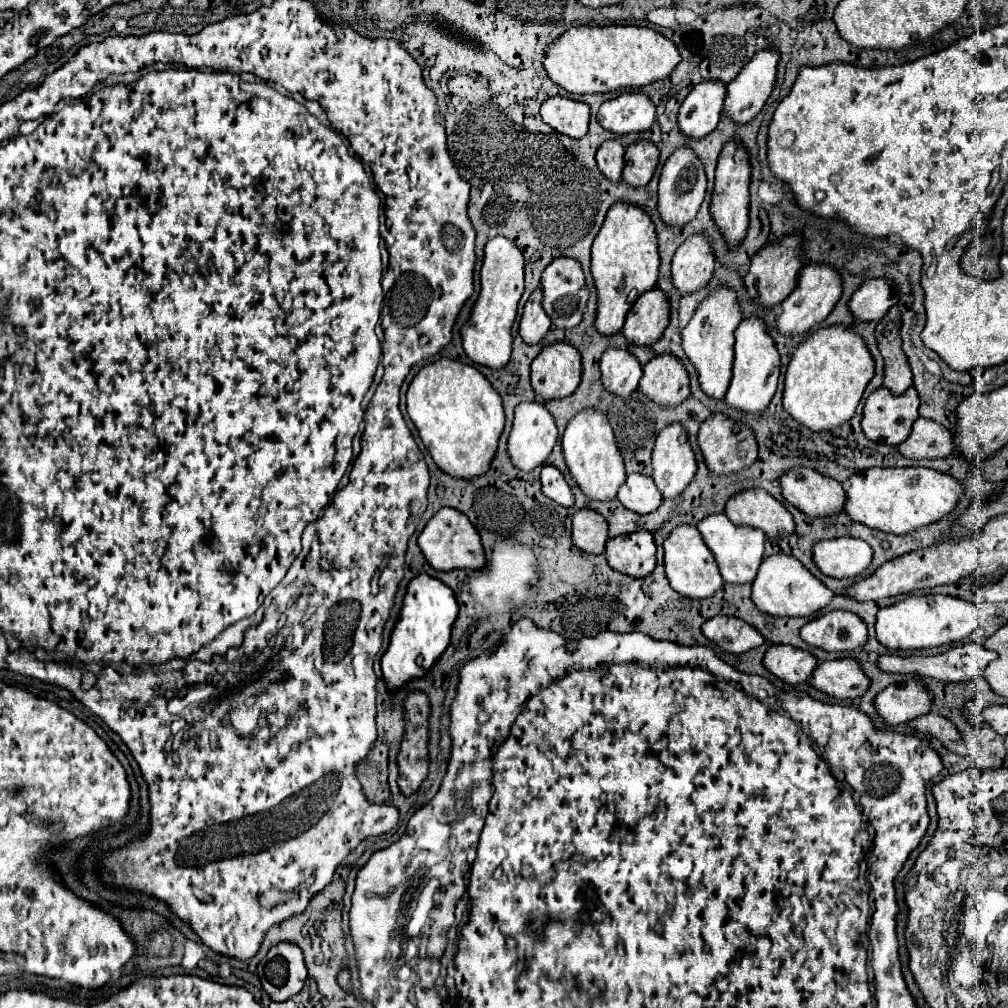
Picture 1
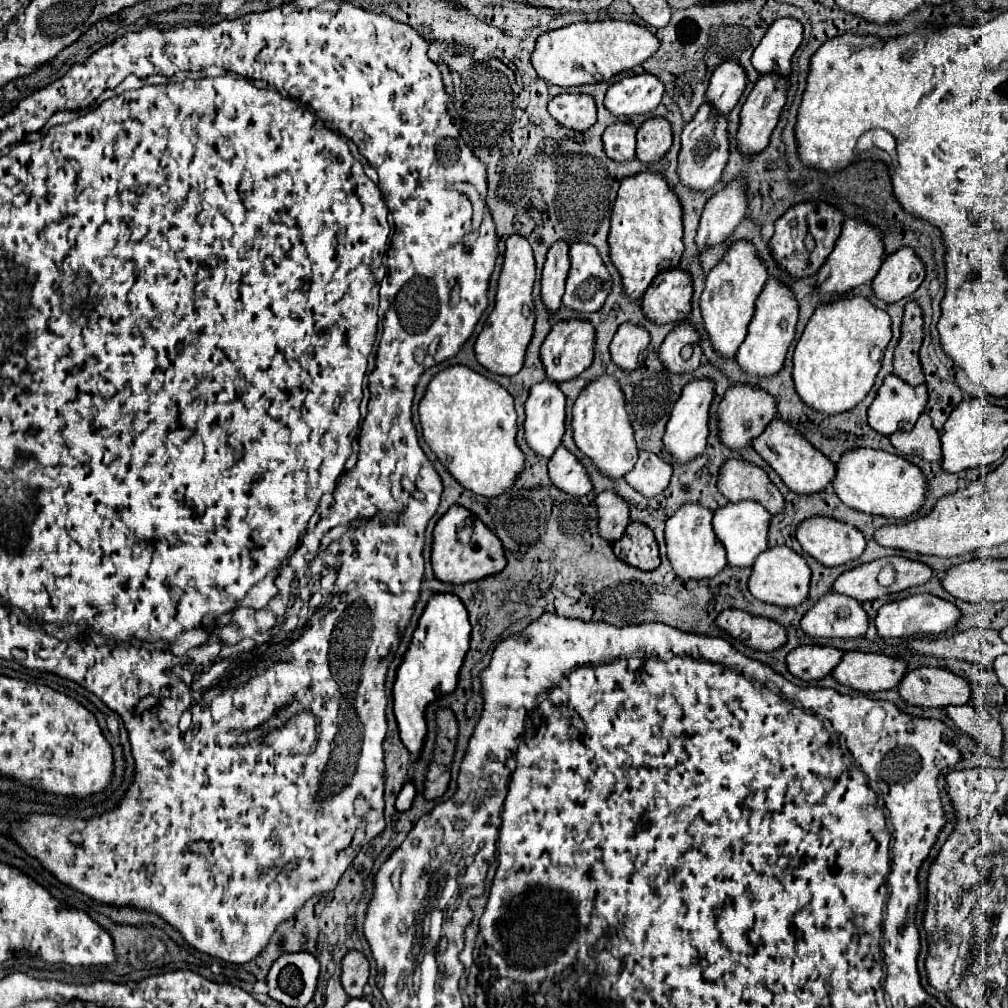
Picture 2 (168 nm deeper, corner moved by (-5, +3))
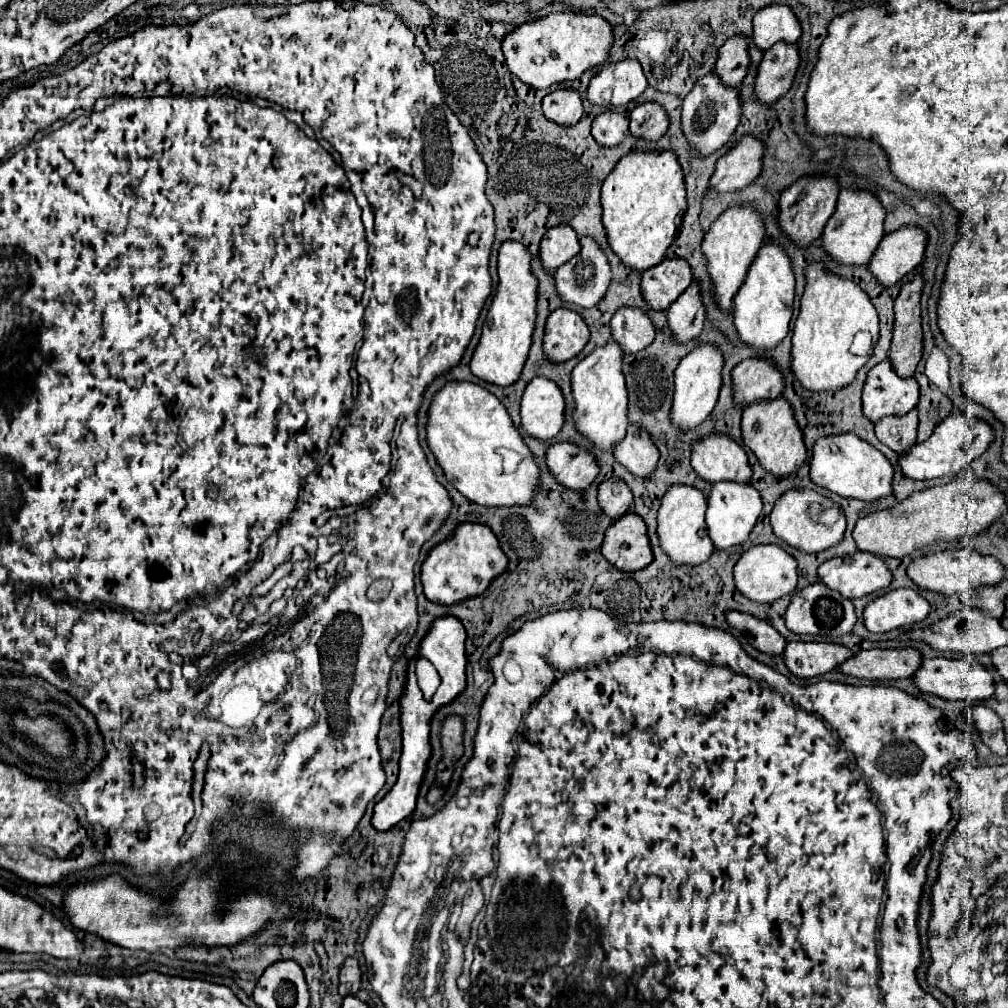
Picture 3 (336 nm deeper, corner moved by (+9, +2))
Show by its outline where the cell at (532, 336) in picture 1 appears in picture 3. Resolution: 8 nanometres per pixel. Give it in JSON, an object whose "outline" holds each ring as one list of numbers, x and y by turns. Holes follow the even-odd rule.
{"outline":[[553,226,549,232,545,232,545,238,541,240,541,262,545,270,555,272,557,266,565,264,579,250,579,236,571,226]]}

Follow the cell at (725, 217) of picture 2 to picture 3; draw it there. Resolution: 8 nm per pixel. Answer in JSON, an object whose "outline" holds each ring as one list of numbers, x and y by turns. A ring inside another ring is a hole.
{"outline":[[743,134,739,142,717,160,711,188,717,192,735,192,751,184,763,168,765,142,753,134]]}

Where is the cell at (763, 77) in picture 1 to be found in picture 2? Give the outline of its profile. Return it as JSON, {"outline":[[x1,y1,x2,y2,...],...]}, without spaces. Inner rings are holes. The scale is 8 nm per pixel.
{"outline":[[779,19,779,21,775,21,775,25,771,25,771,29,765,33,763,41,759,43,759,47,755,49,755,53,751,57,751,63,753,63,755,71,759,75,775,73,777,77,787,77,789,71,791,71,791,57,797,51,801,39,803,39,803,27,801,27,799,21,795,21,795,19]]}

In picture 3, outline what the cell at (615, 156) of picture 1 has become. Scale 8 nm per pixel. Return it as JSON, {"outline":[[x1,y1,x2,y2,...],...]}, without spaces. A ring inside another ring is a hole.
{"outline":[[603,112,595,116,591,134,601,146,617,146,623,142,625,134,629,130,629,118,619,112]]}

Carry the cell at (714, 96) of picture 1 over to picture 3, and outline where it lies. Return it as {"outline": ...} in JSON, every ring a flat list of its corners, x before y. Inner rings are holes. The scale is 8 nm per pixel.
{"outline":[[737,34,725,42,719,50,719,60,715,72,721,74,725,84,739,86,749,70,749,44,751,40,745,34]]}

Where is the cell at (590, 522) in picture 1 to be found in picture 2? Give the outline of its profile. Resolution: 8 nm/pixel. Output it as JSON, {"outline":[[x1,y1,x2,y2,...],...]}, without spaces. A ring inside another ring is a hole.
{"outline":[[611,491,597,495,595,505,599,519,597,525,599,537,607,539,609,543,617,541,625,533,625,527,629,525,629,507]]}

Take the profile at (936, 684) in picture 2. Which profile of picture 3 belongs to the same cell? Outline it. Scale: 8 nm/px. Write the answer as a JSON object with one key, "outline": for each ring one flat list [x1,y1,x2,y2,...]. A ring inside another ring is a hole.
{"outline":[[931,658,923,660,921,668,915,674,915,684,929,694,947,698,947,700,987,700,993,696,995,678,981,666,975,658]]}

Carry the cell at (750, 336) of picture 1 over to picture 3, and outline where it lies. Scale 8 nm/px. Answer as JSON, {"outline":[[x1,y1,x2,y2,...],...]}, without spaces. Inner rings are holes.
{"outline":[[763,242,757,250,755,260,751,262,745,282,733,298,735,326,739,340,753,346,761,354,775,348,785,334,789,332,789,322,793,314,793,296,795,296,795,276,791,270,791,260,777,242]]}

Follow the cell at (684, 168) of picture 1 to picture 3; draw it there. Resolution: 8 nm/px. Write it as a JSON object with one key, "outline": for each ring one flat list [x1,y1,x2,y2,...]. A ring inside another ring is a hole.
{"outline":[[715,72,701,76,683,100,683,132,685,136,689,136,693,152,705,158,719,150,725,142,731,140,735,128,741,122,741,114,743,108,739,86,725,86]]}

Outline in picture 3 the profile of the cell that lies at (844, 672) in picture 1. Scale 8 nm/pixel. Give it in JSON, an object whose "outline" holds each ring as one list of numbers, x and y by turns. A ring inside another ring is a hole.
{"outline":[[915,648,901,650,861,650,839,666,843,674,869,680,909,678,921,666,921,652]]}

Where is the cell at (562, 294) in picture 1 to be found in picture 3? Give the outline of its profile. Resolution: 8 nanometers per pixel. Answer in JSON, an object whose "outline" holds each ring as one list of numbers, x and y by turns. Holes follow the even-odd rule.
{"outline":[[583,236,579,242,581,242,581,252,557,268,555,282,557,282,557,290,563,300,573,302,583,308,593,308,605,296,609,288,611,266,609,266,605,252,599,248,599,244,593,238]]}

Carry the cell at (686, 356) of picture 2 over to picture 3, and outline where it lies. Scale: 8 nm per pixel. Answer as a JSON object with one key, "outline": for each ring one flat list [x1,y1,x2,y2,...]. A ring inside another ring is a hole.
{"outline":[[693,282,667,310,669,328,679,342,689,342,697,338,705,322,705,306,699,294,699,284]]}

